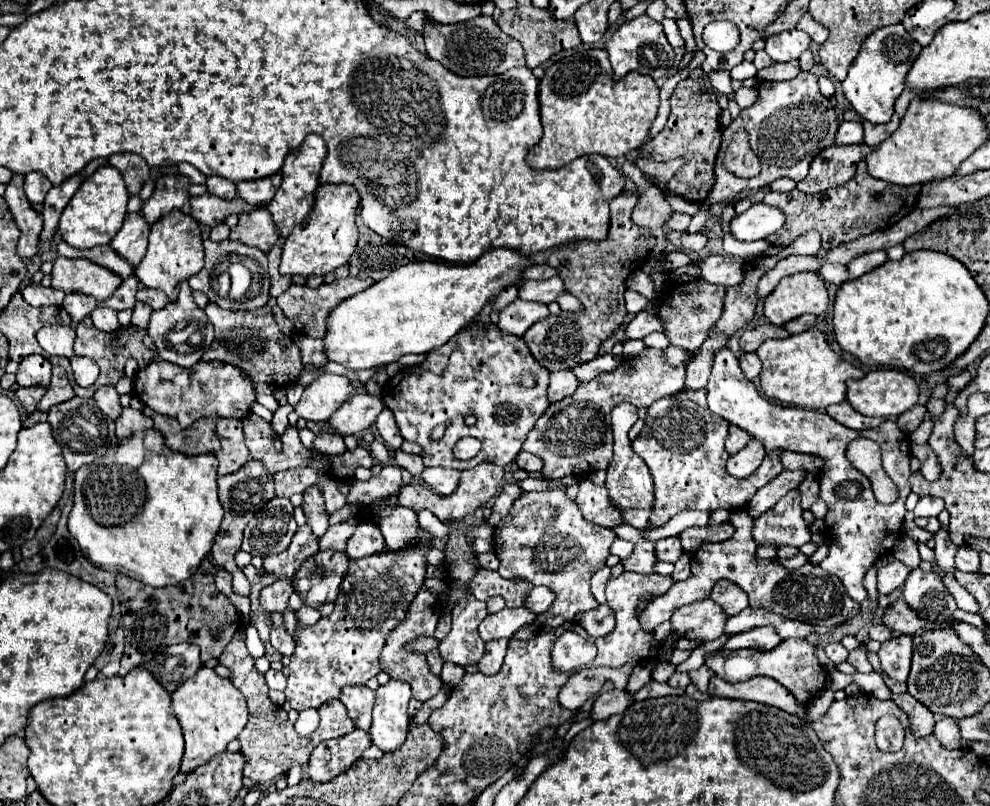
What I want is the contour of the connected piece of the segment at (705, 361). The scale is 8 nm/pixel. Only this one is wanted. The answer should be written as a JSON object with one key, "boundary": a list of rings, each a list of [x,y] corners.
{"boundary":[[[708,336],[706,338],[706,342],[700,346],[696,356],[688,364],[686,388],[692,388],[692,390],[706,388],[710,368],[712,368],[712,360],[714,360],[714,352],[726,348],[728,340],[730,340],[730,336]]]}

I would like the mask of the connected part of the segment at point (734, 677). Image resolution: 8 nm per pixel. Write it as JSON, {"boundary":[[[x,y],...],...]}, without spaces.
{"boundary":[[[798,638],[784,640],[778,648],[768,652],[758,652],[752,648],[734,650],[734,652],[730,650],[708,652],[704,664],[728,682],[744,682],[754,676],[770,676],[778,680],[786,690],[790,690],[792,696],[798,700],[798,704],[806,704],[814,694],[818,694],[826,686],[826,670],[814,656],[814,644],[810,644],[808,640],[798,640]]]}

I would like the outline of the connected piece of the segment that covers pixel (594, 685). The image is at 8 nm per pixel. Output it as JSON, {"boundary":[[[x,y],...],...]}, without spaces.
{"boundary":[[[626,664],[618,670],[612,668],[582,668],[568,678],[568,684],[560,690],[560,704],[568,710],[580,708],[588,698],[596,696],[606,680],[612,680],[616,690],[624,690],[628,676],[636,664]]]}

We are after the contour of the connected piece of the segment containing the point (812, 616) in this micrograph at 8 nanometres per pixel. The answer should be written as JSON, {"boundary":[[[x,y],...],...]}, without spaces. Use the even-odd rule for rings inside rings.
{"boundary":[[[744,510],[732,512],[729,521],[736,526],[734,536],[720,544],[700,546],[700,550],[694,552],[690,560],[692,566],[690,578],[676,582],[674,588],[670,588],[664,596],[656,598],[646,606],[646,610],[640,614],[642,628],[654,630],[658,624],[670,620],[670,614],[674,614],[674,610],[698,600],[706,600],[710,596],[712,586],[720,578],[738,584],[748,594],[752,608],[768,608],[790,620],[802,620],[812,626],[830,626],[830,628],[840,626],[860,612],[860,604],[856,604],[854,600],[850,600],[850,596],[846,596],[842,582],[836,576],[824,572],[820,566],[804,564],[798,570],[788,570],[776,564],[774,560],[758,560],[754,556],[756,543],[752,540],[754,520],[748,516],[748,512]]]}

